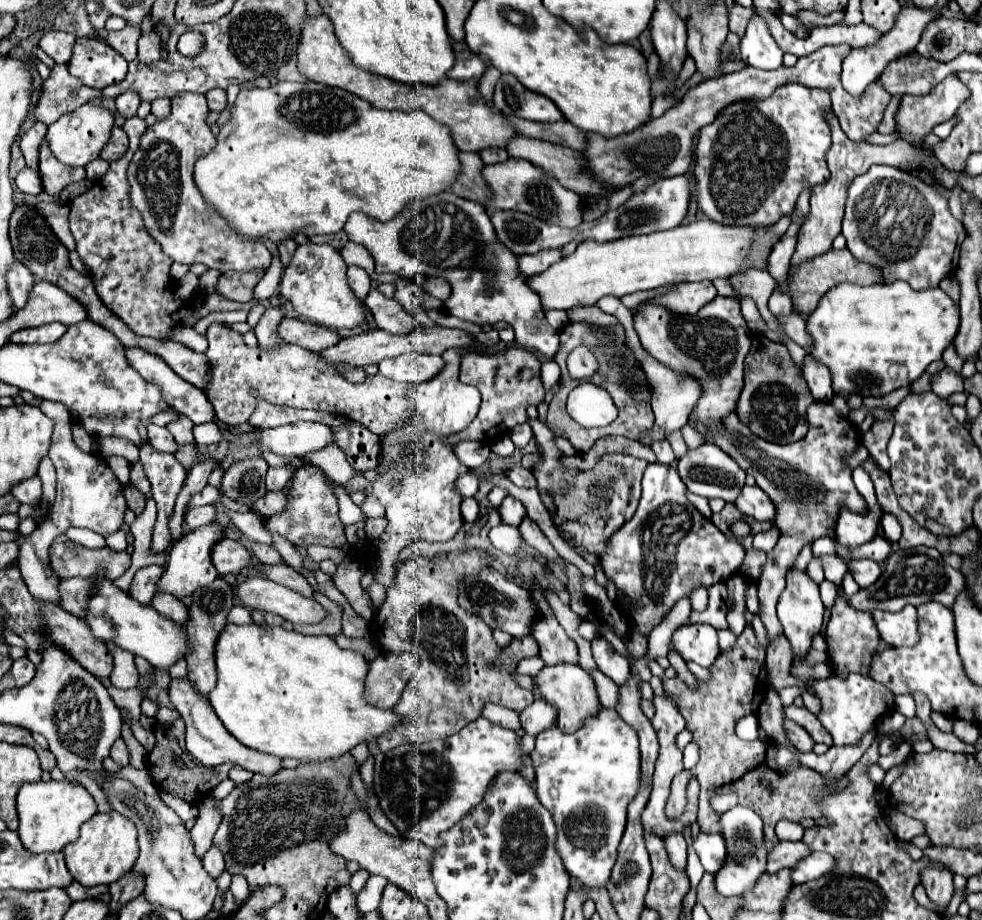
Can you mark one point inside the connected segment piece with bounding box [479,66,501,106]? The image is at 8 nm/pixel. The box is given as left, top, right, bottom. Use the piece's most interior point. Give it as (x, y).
(487, 83)

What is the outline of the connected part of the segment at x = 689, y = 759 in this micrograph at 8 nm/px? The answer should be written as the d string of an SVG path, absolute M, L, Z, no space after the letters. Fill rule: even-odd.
M691 742L691 744L687 744L685 750L683 750L683 764L685 764L685 768L689 770L689 768L693 768L693 766L697 764L697 760L699 760L699 750L697 750L697 746Z

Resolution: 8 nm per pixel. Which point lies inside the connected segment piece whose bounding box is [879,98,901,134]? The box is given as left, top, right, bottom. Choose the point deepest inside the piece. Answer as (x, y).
(889, 124)

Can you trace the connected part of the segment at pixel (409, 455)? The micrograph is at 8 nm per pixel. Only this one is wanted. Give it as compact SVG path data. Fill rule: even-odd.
M449 348L447 352L443 352L443 360L445 360L443 372L427 384L419 384L415 390L411 388L409 398L413 400L415 412L417 412L415 422L407 422L407 424L381 436L379 464L373 470L375 478L369 480L369 492L385 506L385 510L387 510L385 516L389 520L389 526L395 528L397 534L407 532L409 526L413 526L419 530L419 536L425 528L425 538L439 538L439 542L447 542L463 526L463 518L459 512L463 498L461 498L459 490L455 488L455 482L459 476L467 474L469 468L459 462L459 458L453 452L453 446L447 444L445 438L449 438L455 432L461 432L465 426L469 426L473 422L473 418L479 412L479 390L459 382L459 358L461 358L461 354L463 352L457 348Z

